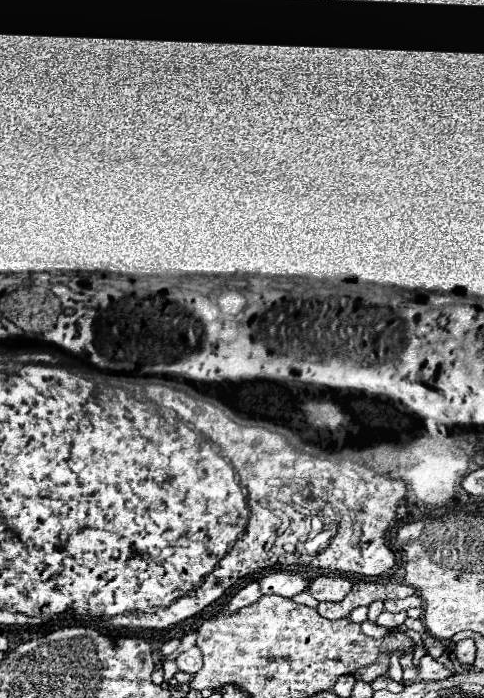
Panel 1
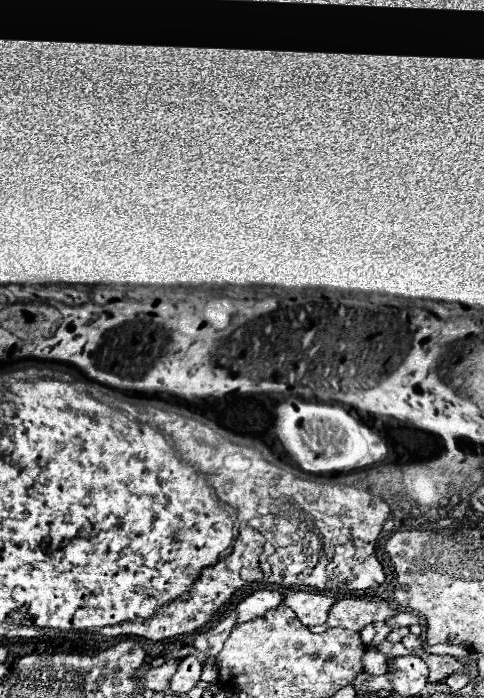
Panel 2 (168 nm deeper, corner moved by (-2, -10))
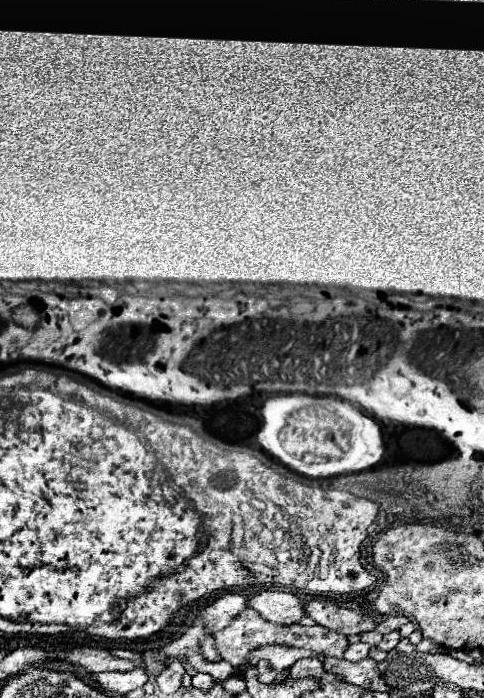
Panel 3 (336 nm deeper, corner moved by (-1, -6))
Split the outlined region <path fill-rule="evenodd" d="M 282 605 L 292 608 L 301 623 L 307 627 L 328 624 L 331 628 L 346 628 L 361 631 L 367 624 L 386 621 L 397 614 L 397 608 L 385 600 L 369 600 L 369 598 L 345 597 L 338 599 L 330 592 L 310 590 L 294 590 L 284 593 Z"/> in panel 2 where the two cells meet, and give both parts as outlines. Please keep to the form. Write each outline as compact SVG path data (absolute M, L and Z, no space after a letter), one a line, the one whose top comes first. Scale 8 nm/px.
M294 590L284 593L282 605L292 608L301 623L307 627L327 624L328 613L338 598L330 592Z
M345 597L336 600L332 605L327 624L331 628L361 631L367 624L386 621L395 614L397 614L397 608L385 600Z

